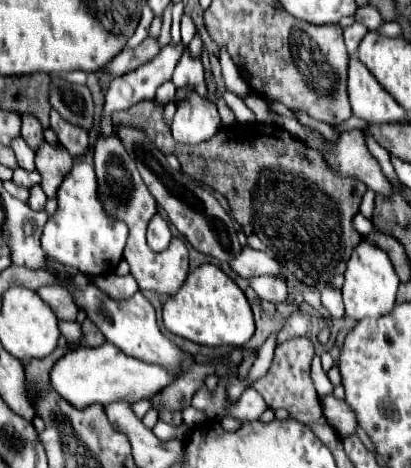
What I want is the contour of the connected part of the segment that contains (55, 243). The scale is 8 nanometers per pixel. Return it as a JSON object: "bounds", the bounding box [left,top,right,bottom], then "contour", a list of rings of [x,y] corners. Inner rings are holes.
{"bounds":[41,161,129,277],"contour":[[[75,161],[71,173],[59,187],[57,201],[57,213],[49,217],[41,237],[41,245],[47,257],[87,277],[113,273],[117,269],[117,263],[123,259],[123,247],[129,237],[129,227],[123,221],[113,219],[103,209],[103,203],[97,195],[97,177],[93,167],[85,161]]]}

